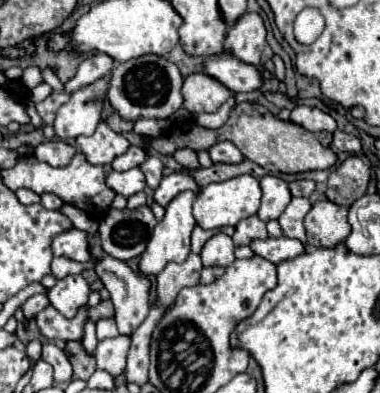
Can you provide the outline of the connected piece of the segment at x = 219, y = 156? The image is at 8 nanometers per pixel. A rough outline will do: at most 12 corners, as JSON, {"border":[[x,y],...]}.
{"border":[[232,142],[210,146],[212,162],[236,164],[244,156]]}

